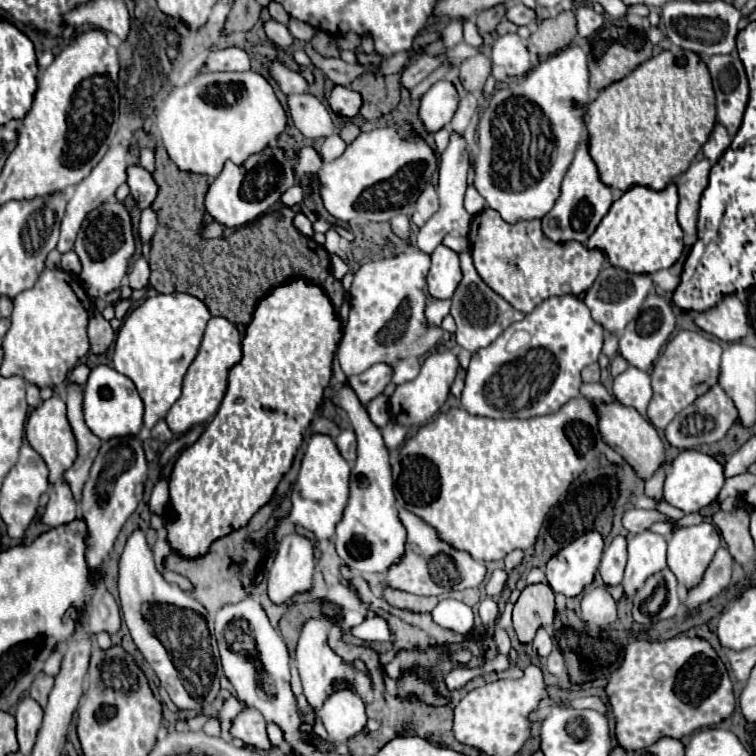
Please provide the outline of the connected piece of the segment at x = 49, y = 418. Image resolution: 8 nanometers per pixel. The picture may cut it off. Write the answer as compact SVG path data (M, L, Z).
M51 396L49 400L45 400L41 406L37 406L29 420L27 420L27 428L25 428L25 436L27 442L43 456L47 468L49 468L49 482L57 482L65 470L69 470L69 466L73 466L75 458L77 458L77 444L75 444L75 436L71 432L67 414L65 414L65 402L59 396Z

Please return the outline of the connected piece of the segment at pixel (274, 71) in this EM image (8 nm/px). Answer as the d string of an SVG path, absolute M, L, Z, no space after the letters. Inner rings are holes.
M273 62L271 68L269 68L269 72L271 72L271 76L279 82L281 90L283 90L285 94L305 94L307 88L309 88L307 80L305 80L299 72L293 72L293 70L285 68L285 66L279 64L279 62Z

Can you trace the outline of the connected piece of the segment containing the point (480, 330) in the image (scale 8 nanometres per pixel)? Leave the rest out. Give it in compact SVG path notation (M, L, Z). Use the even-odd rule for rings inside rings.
M469 250L459 252L461 258L461 270L463 270L463 280L459 282L455 294L451 296L451 316L455 318L457 330L455 330L455 340L461 348L469 352L477 352L479 348L489 346L509 324L517 322L523 318L519 310L515 310L507 300L503 300L499 294L495 294L477 274Z

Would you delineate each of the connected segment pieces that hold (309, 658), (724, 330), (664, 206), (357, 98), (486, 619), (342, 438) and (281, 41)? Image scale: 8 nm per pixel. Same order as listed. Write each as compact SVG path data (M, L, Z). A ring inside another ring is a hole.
M311 618L307 620L307 624L303 626L301 630L301 638L299 638L299 644L297 644L297 668L299 668L299 674L301 674L301 680L303 680L303 692L305 692L305 698L307 702L319 710L323 706L323 702L333 694L333 684L335 682L347 682L349 686L353 686L353 690L363 698L367 700L369 694L371 694L371 680L369 676L363 672L363 670L357 670L351 662L345 662L343 658L339 658L327 644L327 634L329 634L329 628L331 628L331 620L329 618Z
M725 296L717 306L699 312L695 316L695 324L719 340L737 342L749 330L747 308L737 296Z
M669 184L659 192L647 186L625 190L591 234L587 248L603 250L613 266L633 274L651 274L661 268L671 268L683 252L683 230L677 222L675 184Z
M335 86L331 92L331 98L329 98L329 104L335 114L353 118L359 112L363 100L361 100L361 94L357 94L355 90L351 90L347 86Z
M485 598L485 600L479 604L479 616L481 616L483 624L489 624L489 622L497 620L497 616L499 616L499 606L497 606L497 602L491 600L491 598Z
M351 428L343 430L343 432L339 434L339 438L337 438L335 444L337 444L341 456L353 466L353 462L357 460L357 438L355 438L353 430L351 430Z
M265 20L263 22L263 30L265 30L267 38L279 48L291 48L293 42L295 42L295 38L289 32L289 28L285 24L277 22L277 20Z

